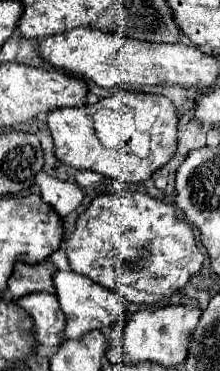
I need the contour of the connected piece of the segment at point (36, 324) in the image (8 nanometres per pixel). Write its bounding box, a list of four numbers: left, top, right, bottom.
[17,293,65,347]

